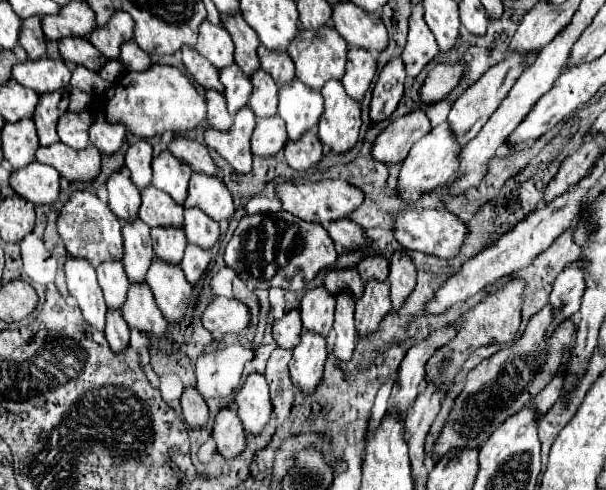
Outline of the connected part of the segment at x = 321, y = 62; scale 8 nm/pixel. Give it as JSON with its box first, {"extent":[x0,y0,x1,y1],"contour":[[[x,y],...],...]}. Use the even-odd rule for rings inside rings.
{"extent":[287,25,347,91],"contour":[[[323,25],[315,31],[311,29],[299,29],[299,33],[295,35],[295,39],[289,43],[287,53],[291,55],[293,63],[295,63],[295,77],[301,79],[305,85],[309,85],[315,91],[321,91],[323,85],[329,79],[341,79],[343,71],[345,71],[345,61],[347,61],[347,43],[341,39],[341,35],[329,27]]]}

